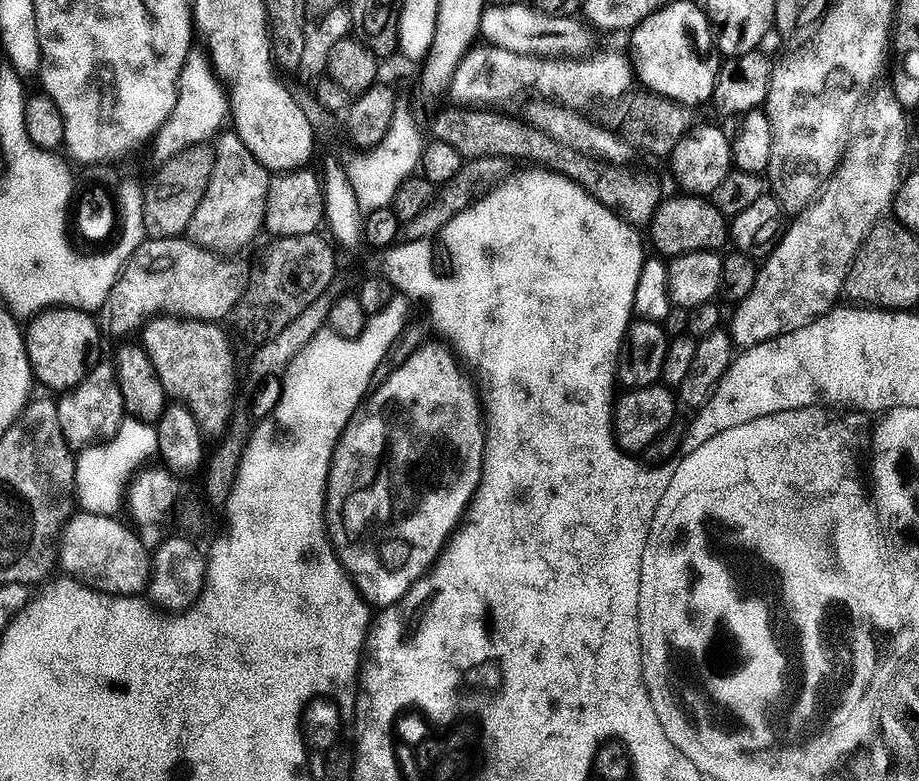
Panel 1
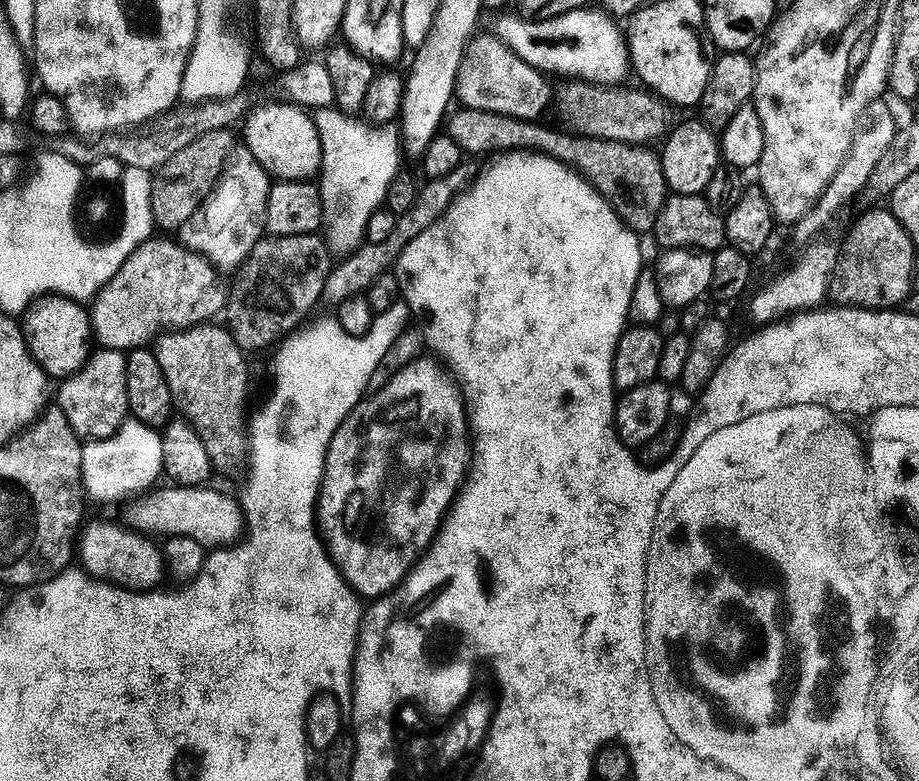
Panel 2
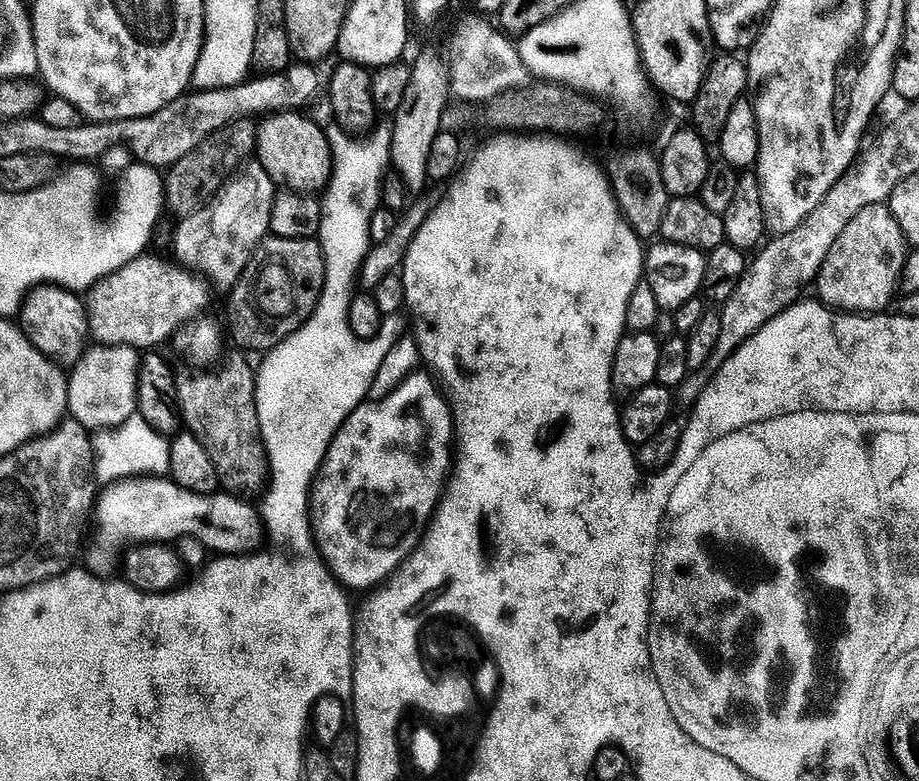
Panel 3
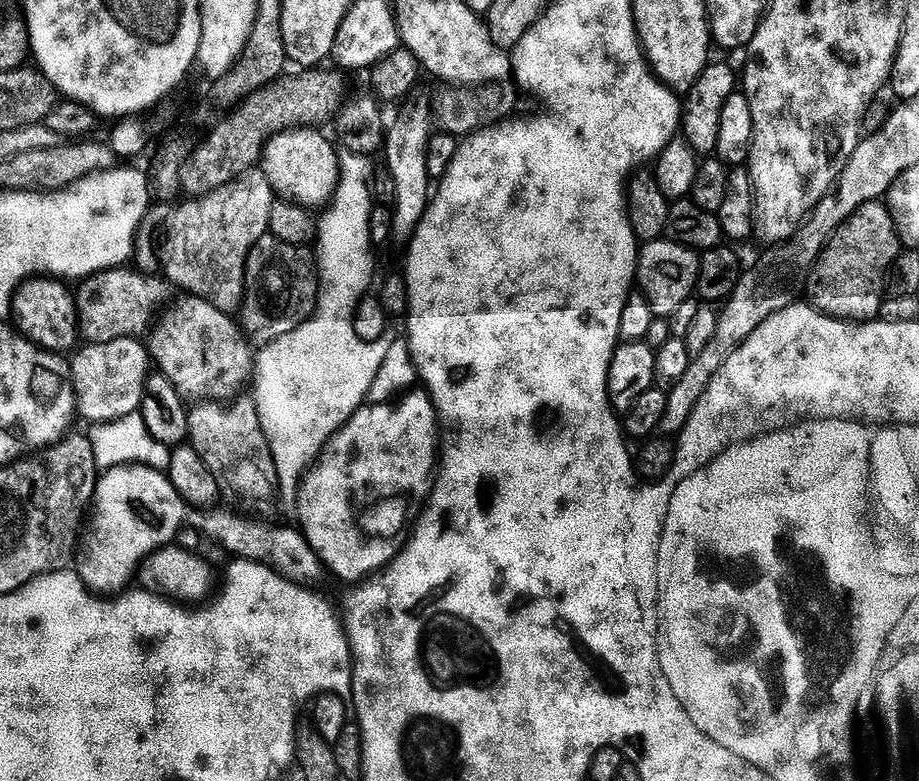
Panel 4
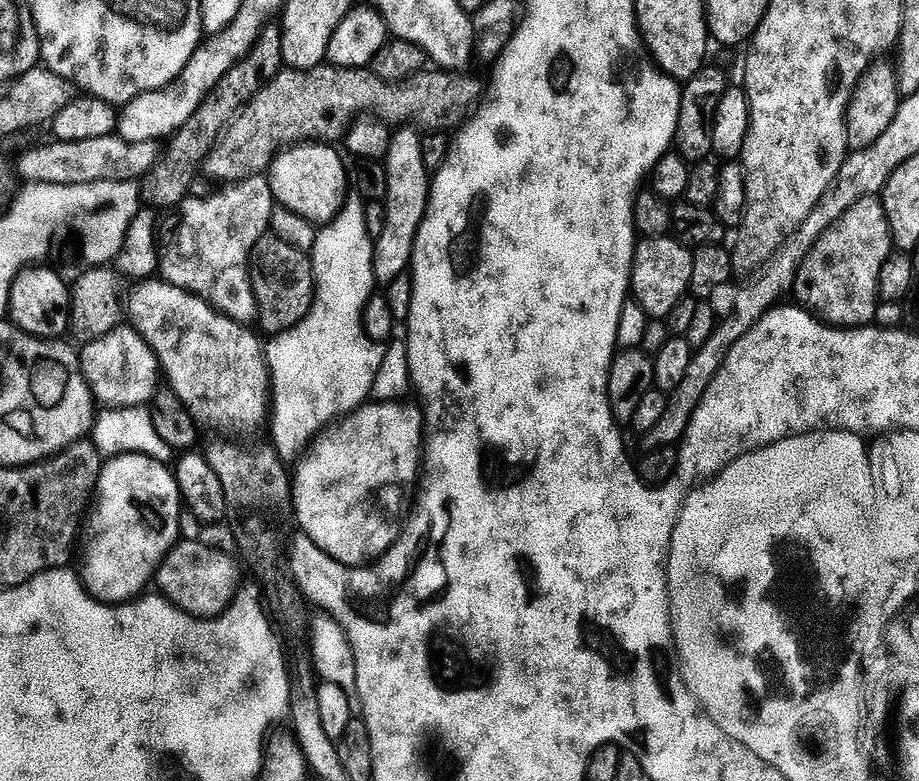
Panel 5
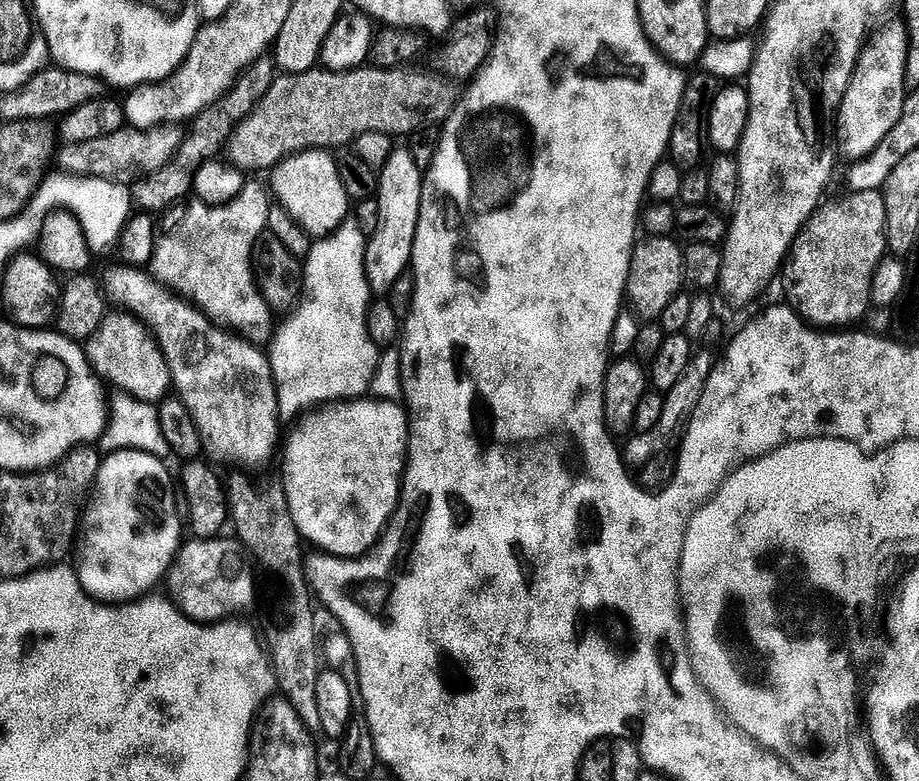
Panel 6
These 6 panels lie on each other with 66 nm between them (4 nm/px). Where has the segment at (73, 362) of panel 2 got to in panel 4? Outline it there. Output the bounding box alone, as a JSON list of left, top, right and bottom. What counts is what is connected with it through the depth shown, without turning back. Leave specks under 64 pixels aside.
[10,278,78,354]

